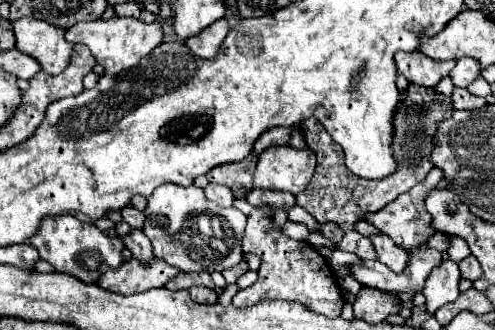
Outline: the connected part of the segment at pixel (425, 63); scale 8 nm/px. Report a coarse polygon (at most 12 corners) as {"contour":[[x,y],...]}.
{"contour":[[398,51],[396,67],[410,83],[434,87],[454,61]]}

